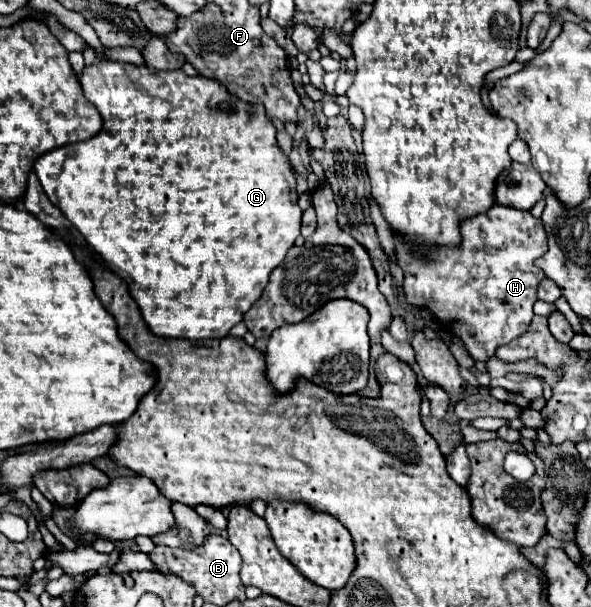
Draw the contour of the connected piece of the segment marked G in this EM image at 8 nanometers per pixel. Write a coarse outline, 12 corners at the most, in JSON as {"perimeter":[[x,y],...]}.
{"perimeter":[[103,61],[35,161],[149,329],[225,337],[299,237],[261,107]]}

